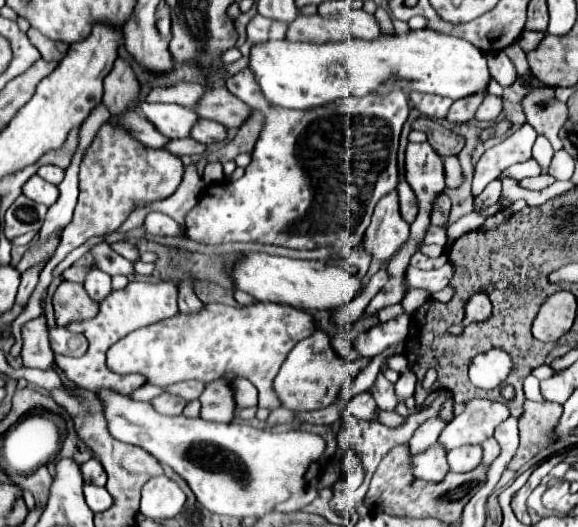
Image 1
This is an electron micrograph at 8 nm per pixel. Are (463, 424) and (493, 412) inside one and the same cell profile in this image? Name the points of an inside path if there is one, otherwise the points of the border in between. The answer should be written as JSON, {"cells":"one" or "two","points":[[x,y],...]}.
{"cells":"one","points":[[480,427]]}

